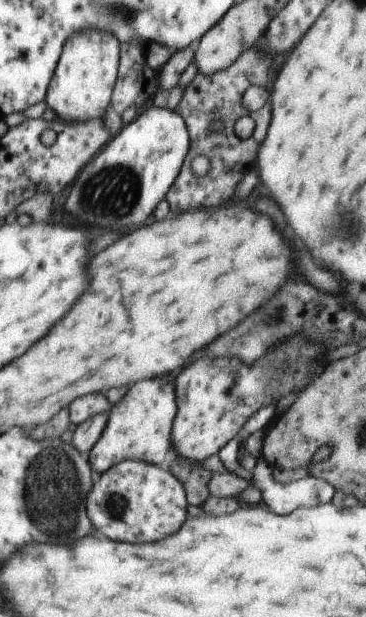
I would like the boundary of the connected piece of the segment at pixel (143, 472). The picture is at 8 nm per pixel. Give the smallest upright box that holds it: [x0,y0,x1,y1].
[87,460,187,543]

